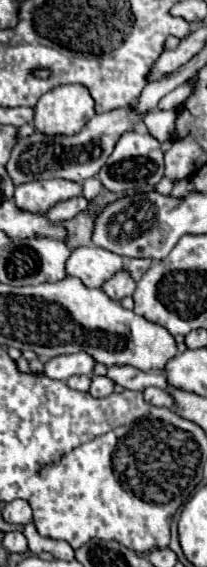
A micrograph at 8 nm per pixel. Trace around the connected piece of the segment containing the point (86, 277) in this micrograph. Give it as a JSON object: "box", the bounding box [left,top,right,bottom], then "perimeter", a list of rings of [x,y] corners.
{"box":[65,246,123,288],"perimeter":[[[83,246],[71,252],[65,270],[87,288],[101,288],[111,276],[123,270],[123,258],[99,246]]]}

